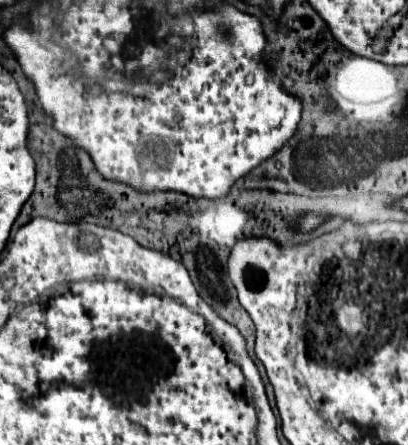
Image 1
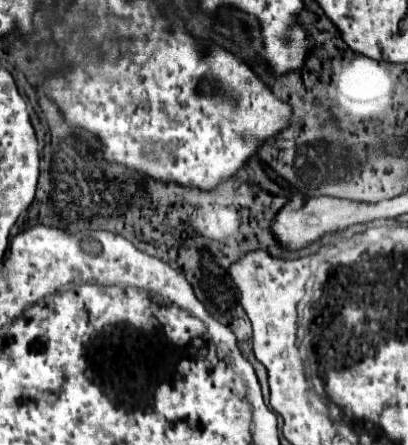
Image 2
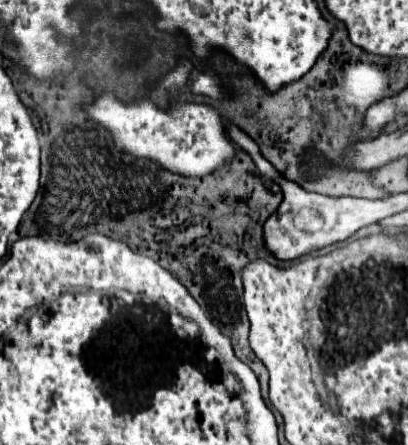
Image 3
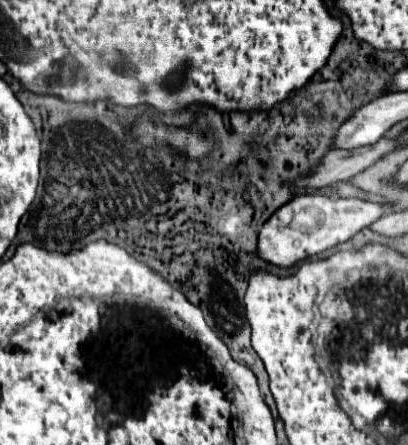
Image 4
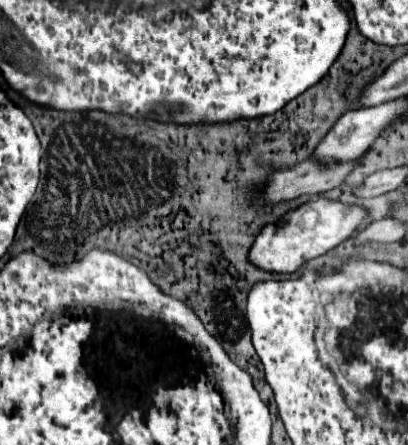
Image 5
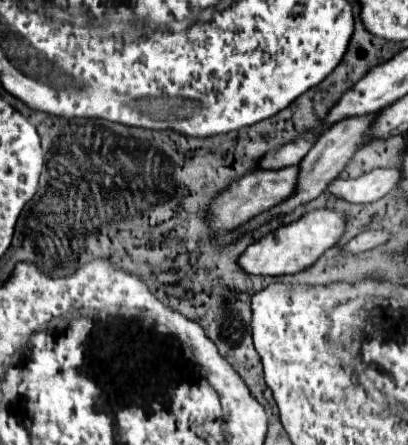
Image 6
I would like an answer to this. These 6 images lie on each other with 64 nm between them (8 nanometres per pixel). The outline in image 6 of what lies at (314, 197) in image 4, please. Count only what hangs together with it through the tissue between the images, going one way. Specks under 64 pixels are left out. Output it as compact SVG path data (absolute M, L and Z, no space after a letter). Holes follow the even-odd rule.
M314 210L306 216L302 216L298 222L292 222L288 226L278 228L276 232L264 236L262 240L254 242L244 250L244 254L238 258L238 264L248 274L258 276L284 276L284 274L296 274L308 266L312 266L328 248L332 248L338 238L344 232L344 216L334 210Z

